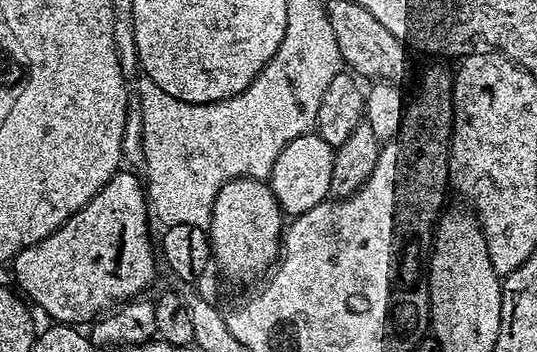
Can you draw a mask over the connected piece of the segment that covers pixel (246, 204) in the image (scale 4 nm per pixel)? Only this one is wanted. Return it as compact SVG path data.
M245 177L224 183L216 195L212 205L212 220L206 228L217 269L232 283L248 283L256 278L259 280L281 254L282 228L285 223L285 216L267 182Z

